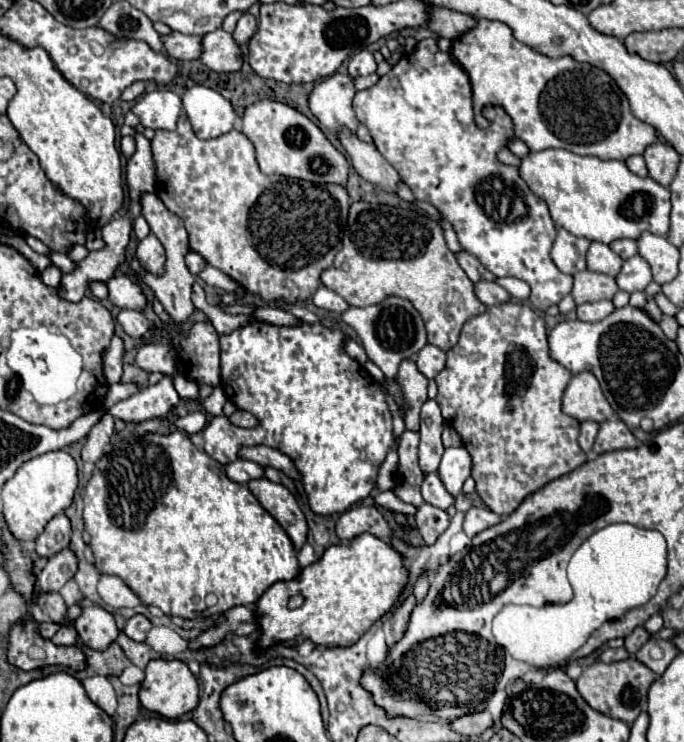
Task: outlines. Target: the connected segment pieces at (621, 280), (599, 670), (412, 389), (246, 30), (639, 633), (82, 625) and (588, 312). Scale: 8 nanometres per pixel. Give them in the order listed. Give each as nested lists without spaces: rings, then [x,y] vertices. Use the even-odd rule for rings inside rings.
[[[634,255],[634,257],[626,259],[622,269],[620,269],[620,273],[616,275],[618,289],[626,291],[626,293],[644,291],[650,281],[652,281],[650,265],[640,255]]]
[[[630,657],[626,661],[616,661],[616,663],[602,663],[602,661],[592,663],[582,671],[580,679],[576,681],[576,687],[578,687],[578,693],[586,699],[586,703],[592,709],[632,725],[636,717],[642,711],[646,711],[648,689],[656,677],[658,675],[650,667],[642,665],[636,657]]]
[[[402,361],[394,379],[404,397],[406,429],[420,431],[420,407],[428,401],[428,379],[416,369],[414,361]]]
[[[245,12],[240,17],[240,21],[238,21],[238,25],[236,25],[236,31],[234,31],[234,39],[240,43],[240,45],[244,45],[252,35],[254,35],[254,31],[257,30],[257,19],[254,19],[254,16],[249,12]]]
[[[636,627],[624,641],[624,645],[626,645],[626,649],[632,653],[632,655],[636,655],[636,651],[646,643],[650,639],[650,633],[644,629],[644,627]]]
[[[98,605],[82,609],[82,615],[76,619],[74,627],[78,631],[80,641],[86,647],[96,649],[96,651],[108,649],[120,633],[120,629],[116,627],[114,615]]]
[[[596,301],[596,303],[584,303],[576,309],[576,315],[580,321],[602,321],[606,319],[610,313],[614,311],[614,303],[612,301]]]

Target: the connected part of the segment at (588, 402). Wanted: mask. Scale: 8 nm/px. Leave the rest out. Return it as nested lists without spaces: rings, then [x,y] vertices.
[[[586,371],[572,375],[572,379],[564,391],[562,411],[566,415],[578,419],[580,423],[582,421],[604,423],[606,419],[614,417],[610,403],[602,395],[598,379]]]

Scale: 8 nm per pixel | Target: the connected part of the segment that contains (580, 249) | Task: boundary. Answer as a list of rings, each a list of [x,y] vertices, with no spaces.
[[[558,229],[556,241],[552,245],[550,257],[562,273],[574,275],[576,271],[586,269],[586,251],[590,241],[584,237],[574,237],[566,229]]]

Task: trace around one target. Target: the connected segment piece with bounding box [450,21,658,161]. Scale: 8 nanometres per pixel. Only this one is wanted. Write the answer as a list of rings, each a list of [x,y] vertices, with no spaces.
[[[478,21],[470,31],[456,37],[452,41],[452,57],[454,61],[468,73],[474,93],[474,119],[476,125],[486,129],[490,121],[482,115],[482,109],[488,105],[502,107],[512,123],[514,123],[514,135],[520,137],[530,151],[542,151],[542,149],[568,149],[578,155],[596,155],[600,159],[618,159],[626,161],[632,155],[642,155],[644,149],[658,141],[656,129],[644,121],[638,121],[632,111],[626,95],[620,91],[620,87],[614,83],[614,79],[590,65],[590,63],[578,63],[574,57],[546,57],[540,55],[536,49],[526,49],[528,45],[522,45],[514,39],[508,25],[502,25],[500,21]]]

